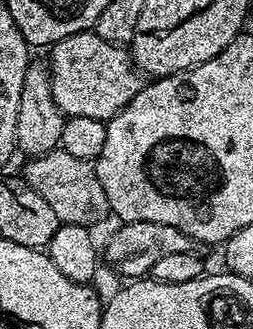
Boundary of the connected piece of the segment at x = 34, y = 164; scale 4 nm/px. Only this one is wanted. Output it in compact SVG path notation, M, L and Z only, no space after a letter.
M56 150L28 159L26 163L27 169L22 169L21 172L23 179L29 186L33 186L33 190L37 190L37 194L41 194L41 198L45 198L45 202L49 202L60 224L91 228L109 216L105 190L101 190L101 182L97 178L92 161L73 158L73 154Z

